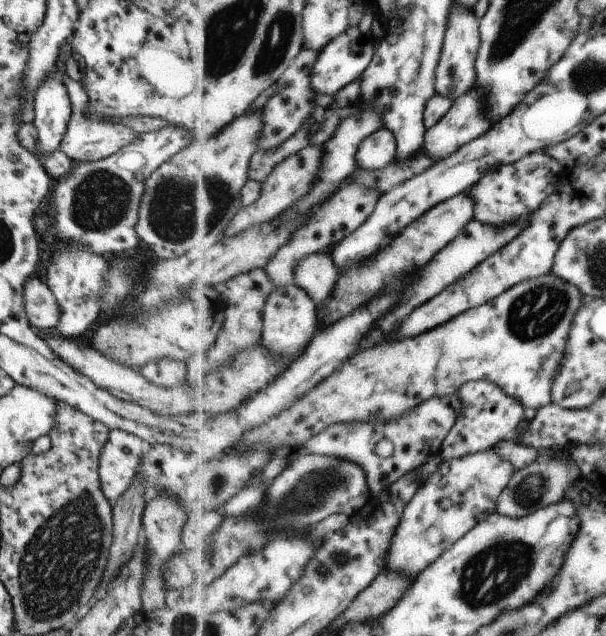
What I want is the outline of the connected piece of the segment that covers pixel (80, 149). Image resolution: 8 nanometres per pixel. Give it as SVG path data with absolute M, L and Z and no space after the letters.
M57 61L56 66L62 70L60 76L62 77L62 84L66 88L66 94L68 94L68 102L70 102L70 117L68 117L68 123L65 132L62 134L59 146L57 147L73 164L79 162L91 162L99 160L112 153L116 153L120 146L126 145L129 141L137 136L129 127L104 121L90 121L83 118L84 109L87 107L87 95L86 91L82 87L81 82L70 79L64 71L64 62Z

